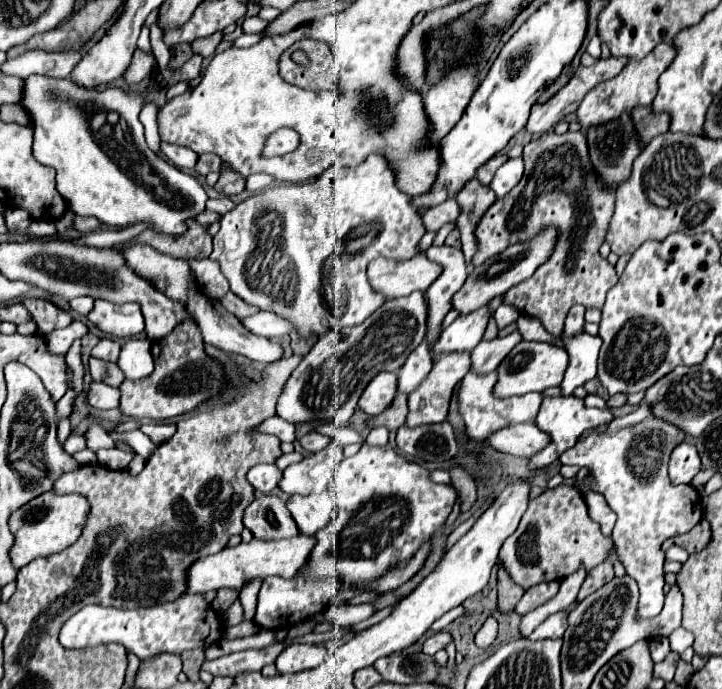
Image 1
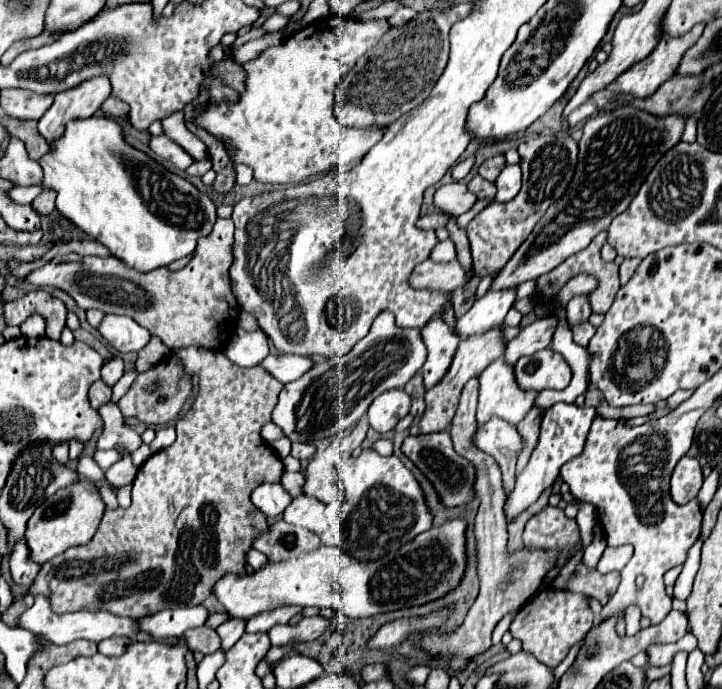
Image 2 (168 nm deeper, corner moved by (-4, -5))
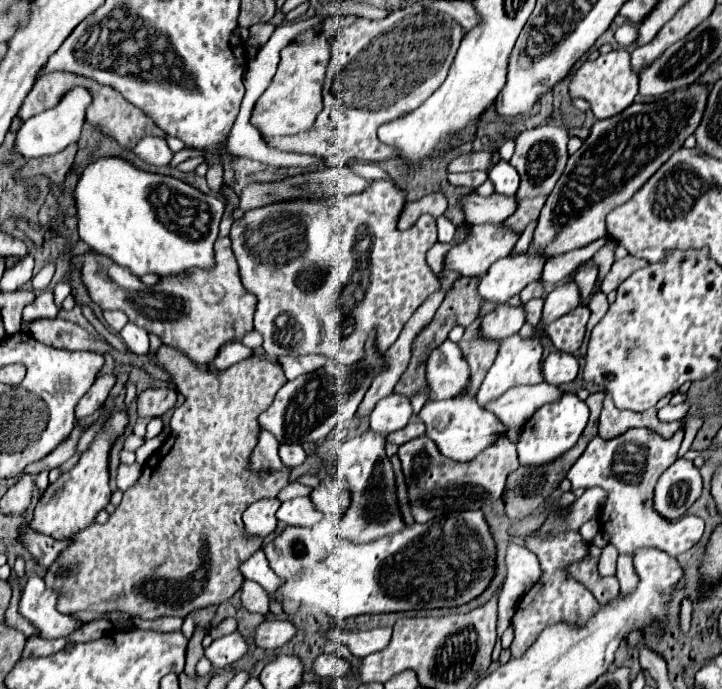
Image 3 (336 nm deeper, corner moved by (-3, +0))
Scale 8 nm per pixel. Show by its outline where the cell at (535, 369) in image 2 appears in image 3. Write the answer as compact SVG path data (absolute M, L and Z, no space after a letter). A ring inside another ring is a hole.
M552 352L542 362L542 374L544 380L552 386L560 386L566 382L572 382L578 376L578 358L566 352Z

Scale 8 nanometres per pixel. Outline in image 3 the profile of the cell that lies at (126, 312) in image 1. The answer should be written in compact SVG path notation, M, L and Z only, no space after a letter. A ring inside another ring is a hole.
M128 322L122 332L120 332L120 338L124 340L124 344L128 346L128 350L132 350L134 354L146 354L148 352L148 332L132 322Z

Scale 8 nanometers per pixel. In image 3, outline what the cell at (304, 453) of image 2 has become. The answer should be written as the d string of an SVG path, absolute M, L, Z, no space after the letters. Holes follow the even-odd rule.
M282 444L278 450L278 456L286 466L292 466L292 468L300 466L306 460L306 452L302 450L300 444Z

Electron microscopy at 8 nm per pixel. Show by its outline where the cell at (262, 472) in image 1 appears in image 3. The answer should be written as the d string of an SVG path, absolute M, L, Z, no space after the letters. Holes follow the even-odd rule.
M276 498L270 500L258 500L254 502L242 516L244 530L248 536L256 538L266 538L276 530L276 510L280 508L280 502Z

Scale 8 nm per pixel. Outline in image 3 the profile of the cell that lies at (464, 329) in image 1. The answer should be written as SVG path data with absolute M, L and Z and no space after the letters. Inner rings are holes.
M524 250L516 256L494 262L480 278L480 298L494 304L506 304L506 300L514 294L520 294L526 284L540 280L546 260L548 256L534 256L530 250Z

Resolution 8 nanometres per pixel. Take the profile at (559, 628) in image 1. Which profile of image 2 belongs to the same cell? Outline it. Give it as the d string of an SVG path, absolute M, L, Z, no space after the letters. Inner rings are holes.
M553 587L541 591L543 593L529 597L529 601L521 607L511 623L511 633L515 639L523 641L523 651L533 653L541 663L549 667L557 667L567 657L569 649L579 643L593 625L593 611L587 605L587 597L581 593L563 593Z

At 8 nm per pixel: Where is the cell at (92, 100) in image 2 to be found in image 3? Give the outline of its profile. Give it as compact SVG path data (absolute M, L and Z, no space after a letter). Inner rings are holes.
M74 88L70 90L58 106L42 112L40 116L34 116L30 120L26 120L20 130L16 132L16 140L14 140L14 154L24 156L24 158L38 158L38 156L48 156L48 154L58 154L62 152L68 144L78 142L82 126L84 126L84 116L86 116L86 108L92 102L90 94L86 88Z

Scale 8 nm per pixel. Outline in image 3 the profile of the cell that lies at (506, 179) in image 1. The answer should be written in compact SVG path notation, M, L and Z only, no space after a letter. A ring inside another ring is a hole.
M502 160L500 164L496 164L496 166L490 170L488 176L490 176L490 180L494 182L498 194L504 194L504 196L514 196L514 194L516 194L520 178L518 178L518 172L516 172L508 162Z

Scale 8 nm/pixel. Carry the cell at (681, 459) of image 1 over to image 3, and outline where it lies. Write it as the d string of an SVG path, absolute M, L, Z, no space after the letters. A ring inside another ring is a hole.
M680 458L660 476L654 488L652 508L666 520L678 520L696 502L700 492L702 478L698 468L690 460Z

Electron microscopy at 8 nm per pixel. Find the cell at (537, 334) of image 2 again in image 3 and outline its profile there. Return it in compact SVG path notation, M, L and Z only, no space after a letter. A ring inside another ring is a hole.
M574 280L570 282L562 282L558 284L544 302L544 314L542 314L542 324L554 322L560 316L568 314L570 310L574 310L580 304L580 288Z

